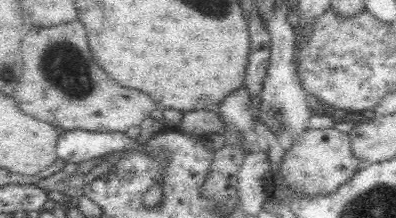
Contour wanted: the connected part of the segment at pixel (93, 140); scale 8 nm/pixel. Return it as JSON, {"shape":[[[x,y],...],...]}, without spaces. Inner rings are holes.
{"shape":[[[67,130],[58,135],[56,154],[66,164],[79,165],[98,159],[114,151],[139,152],[143,146],[123,132],[88,132]]]}

